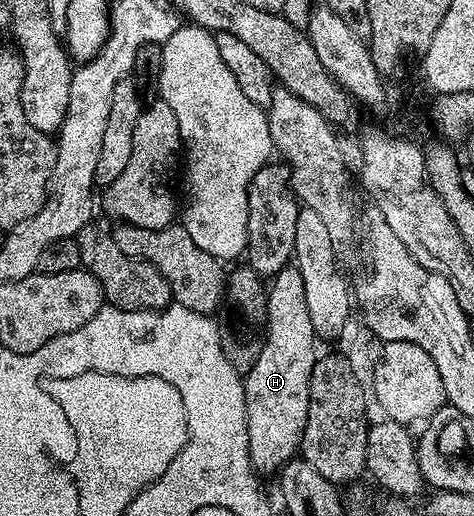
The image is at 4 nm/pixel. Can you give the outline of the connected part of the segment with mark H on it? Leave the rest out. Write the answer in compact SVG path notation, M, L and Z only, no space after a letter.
M295 265L283 267L271 276L267 293L268 321L262 353L243 376L250 461L257 473L275 472L299 452L310 406L310 373L318 356L318 338L306 309L299 269Z

